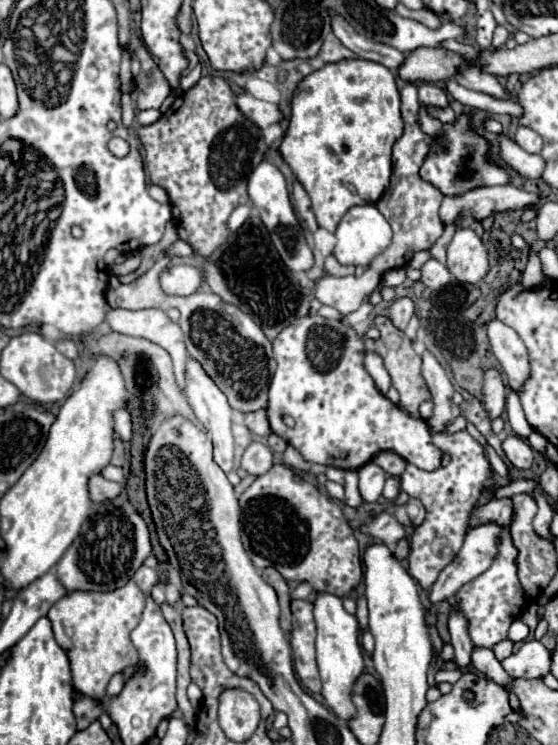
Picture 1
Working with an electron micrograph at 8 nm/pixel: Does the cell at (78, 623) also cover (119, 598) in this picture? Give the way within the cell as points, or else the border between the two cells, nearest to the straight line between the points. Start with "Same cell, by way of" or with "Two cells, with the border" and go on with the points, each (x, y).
Same cell, by way of (102, 614)

